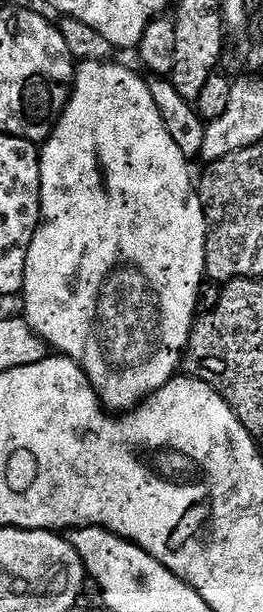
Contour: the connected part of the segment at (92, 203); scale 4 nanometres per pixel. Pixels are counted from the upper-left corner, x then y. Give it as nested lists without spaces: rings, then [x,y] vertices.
[[[85,60],[77,67],[68,105],[56,121],[55,130],[48,135],[48,139],[43,141],[40,148],[40,225],[26,254],[22,316],[43,338],[49,349],[57,353],[68,348],[66,344],[70,338],[74,344],[70,346],[70,350],[74,350],[78,356],[90,356],[90,362],[94,362],[94,378],[106,378],[110,373],[117,374],[116,372],[128,376],[132,371],[136,371],[140,376],[152,375],[156,382],[163,382],[169,379],[168,368],[181,367],[182,353],[188,346],[192,326],[198,315],[196,303],[200,300],[200,287],[206,284],[204,263],[208,227],[194,176],[192,180],[191,174],[188,173],[190,162],[184,157],[182,150],[178,150],[174,138],[170,138],[170,130],[166,130],[162,114],[158,106],[154,106],[148,80],[120,64],[112,63],[108,60]]]

